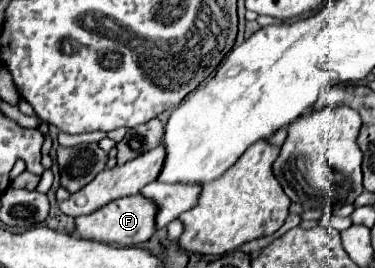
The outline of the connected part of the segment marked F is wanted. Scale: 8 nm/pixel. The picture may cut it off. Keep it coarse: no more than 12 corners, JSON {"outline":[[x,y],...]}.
{"outline":[[123,196],[77,216],[77,234],[135,246],[155,232],[153,200]]}

